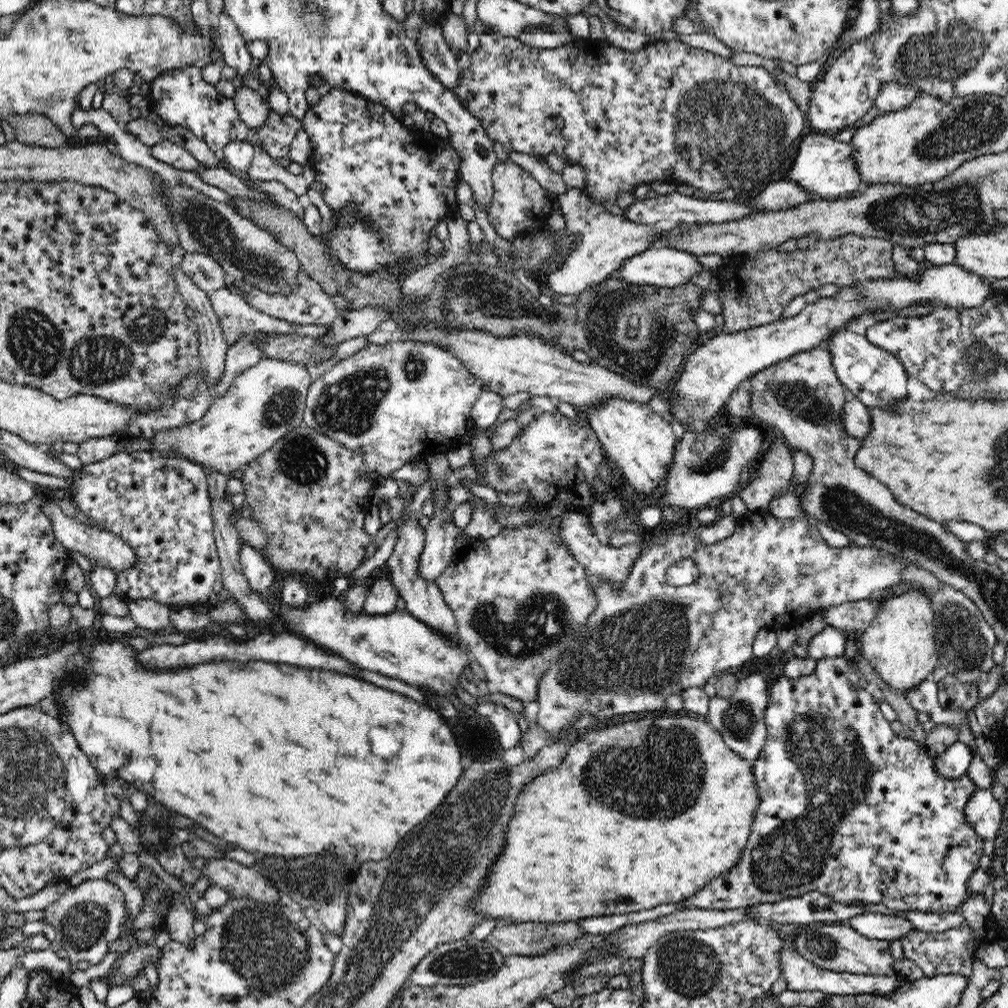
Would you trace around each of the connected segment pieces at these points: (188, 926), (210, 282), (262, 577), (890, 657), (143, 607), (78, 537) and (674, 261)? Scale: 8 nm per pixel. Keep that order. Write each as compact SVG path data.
M173 892L173 905L170 906L167 928L171 934L171 939L178 941L184 947L191 947L197 937L192 925L193 916L182 903L182 894Z
M202 252L185 253L180 267L196 286L208 294L224 288L229 280L220 264Z
M241 545L239 561L242 573L248 579L248 585L254 593L264 594L272 586L275 574L272 565L268 563L263 551L252 545Z
M902 589L892 595L886 594L878 607L875 619L858 637L859 654L870 662L890 688L903 693L914 690L939 666L933 639L934 605L922 591Z
M152 599L127 600L129 616L134 619L140 631L168 628L172 609Z
M46 501L42 506L45 514L52 518L53 531L58 542L61 542L66 549L80 552L88 559L94 559L98 565L112 569L114 572L129 569L135 565L136 555L134 551L118 535L108 531L100 531L95 527L88 527L74 517L70 518L54 502Z
M659 245L647 248L644 252L639 252L634 258L628 258L624 266L612 277L624 279L626 282L634 284L647 284L648 286L661 286L664 288L674 288L690 282L693 276L706 270L698 261L698 256L690 252L684 252L673 246Z

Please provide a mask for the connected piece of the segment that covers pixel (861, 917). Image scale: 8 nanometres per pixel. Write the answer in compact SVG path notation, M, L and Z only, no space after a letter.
M865 911L844 921L857 930L862 936L874 940L894 941L907 935L907 932L918 931L904 917L894 914L870 913Z

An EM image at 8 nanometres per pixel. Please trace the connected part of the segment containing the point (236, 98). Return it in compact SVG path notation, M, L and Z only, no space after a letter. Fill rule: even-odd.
M244 85L235 90L232 99L235 102L238 116L250 128L257 129L265 123L270 109L266 106L266 101L262 99L260 93Z

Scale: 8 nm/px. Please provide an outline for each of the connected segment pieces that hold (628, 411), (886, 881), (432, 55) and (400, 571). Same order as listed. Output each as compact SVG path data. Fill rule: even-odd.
M614 397L613 400L608 400L605 404L598 405L597 408L590 409L586 414L581 414L597 434L601 446L606 451L606 454L616 461L616 465L620 466L622 474L628 480L628 483L638 490L639 493L646 492L652 494L654 490L662 488L666 478L669 477L669 466L673 465L673 456L676 453L677 442L680 437L676 437L672 431L672 424L659 416L650 406L642 406L642 403L624 401L620 397Z
M844 657L821 658L817 661L814 674L800 676L791 680L780 676L769 690L768 706L765 712L767 740L758 758L753 761L754 778L758 778L757 787L762 790L762 802L758 803L758 818L754 822L754 830L750 831L741 859L728 873L713 878L710 884L700 889L693 897L681 900L686 909L706 908L710 910L732 910L756 904L772 904L789 898L796 898L811 890L818 890L832 897L832 900L845 902L870 902L870 904L886 904L893 910L920 910L926 913L952 913L974 892L968 891L966 881L974 870L980 867L981 856L984 854L984 839L978 837L966 819L966 806L973 792L978 788L967 774L960 778L946 778L937 773L934 758L926 753L922 745L896 734L890 722L884 718L873 698L864 688L864 683L854 685L848 680L847 673L851 669Z
M425 23L417 39L421 42L419 53L424 66L445 87L454 87L462 78L463 63L445 41L441 25Z
M418 518L408 519L399 530L399 537L394 546L393 552L385 562L390 568L391 583L396 587L399 596L404 598L406 610L414 615L414 618L421 619L426 626L433 630L441 631L441 634L449 634L449 638L458 638L458 625L452 609L446 604L442 591L438 588L434 579L421 577L421 554L425 545L425 531L418 525Z

